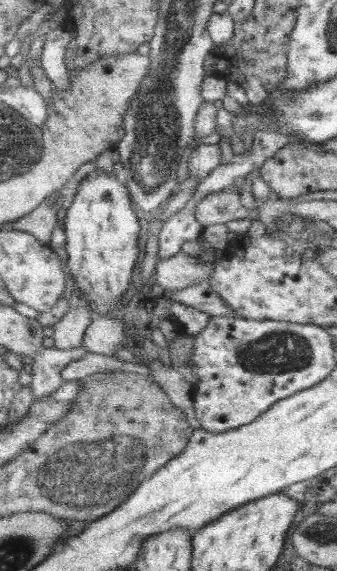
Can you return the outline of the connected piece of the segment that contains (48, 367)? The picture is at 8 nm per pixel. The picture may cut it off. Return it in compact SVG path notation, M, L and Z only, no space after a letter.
M43 347L33 358L31 390L34 401L39 402L46 396L52 396L64 383L61 378L63 368L71 360L85 358L88 350L85 347L59 350L57 347Z

